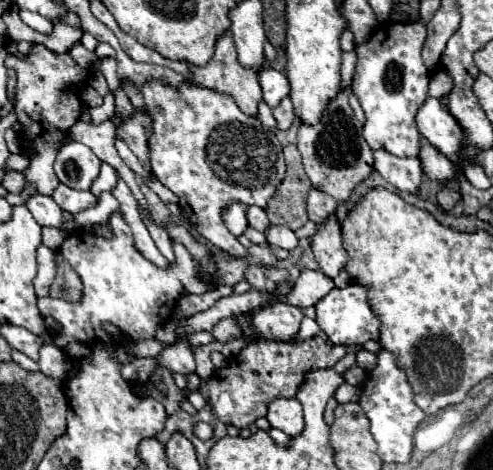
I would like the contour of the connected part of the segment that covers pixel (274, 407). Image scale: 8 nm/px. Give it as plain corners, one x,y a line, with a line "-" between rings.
275,398
269,402
267,420
273,428
283,430
287,436
295,436
301,432
303,414
297,398

